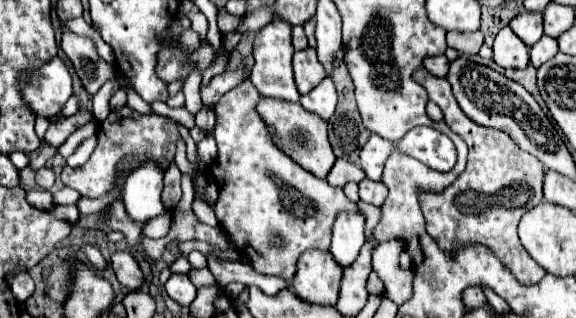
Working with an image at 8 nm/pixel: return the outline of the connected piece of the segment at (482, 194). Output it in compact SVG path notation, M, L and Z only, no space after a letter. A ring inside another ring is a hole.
M426 69L416 71L414 79L428 91L430 101L442 109L446 125L460 135L470 149L464 173L448 189L444 189L444 193L422 193L420 209L426 219L426 231L434 237L440 249L452 257L462 245L482 243L510 267L522 285L538 283L546 275L546 269L532 261L532 257L520 245L516 227L520 217L544 199L542 163L534 155L522 151L506 133L470 121L458 107L448 79L434 77Z

